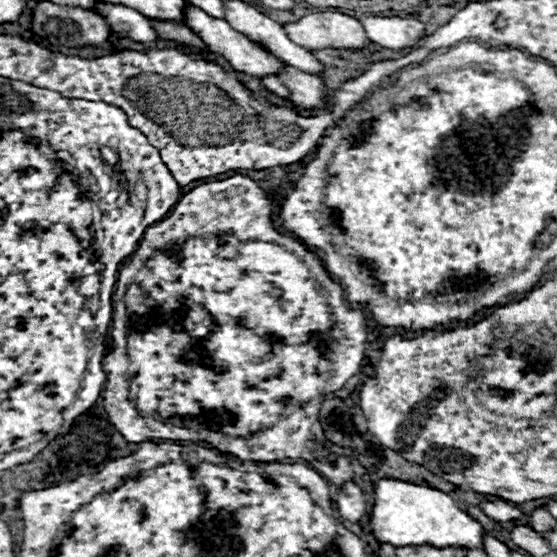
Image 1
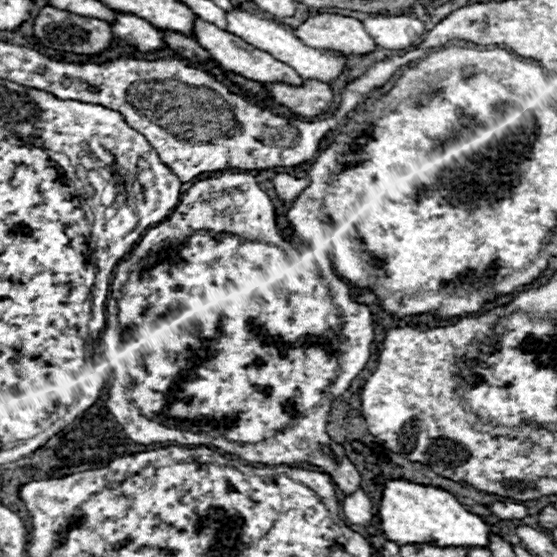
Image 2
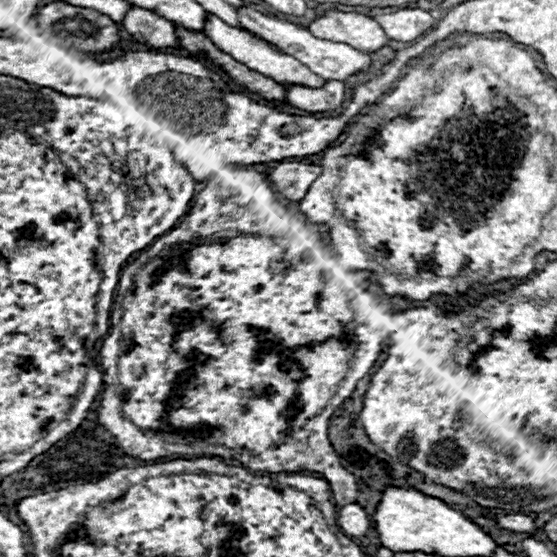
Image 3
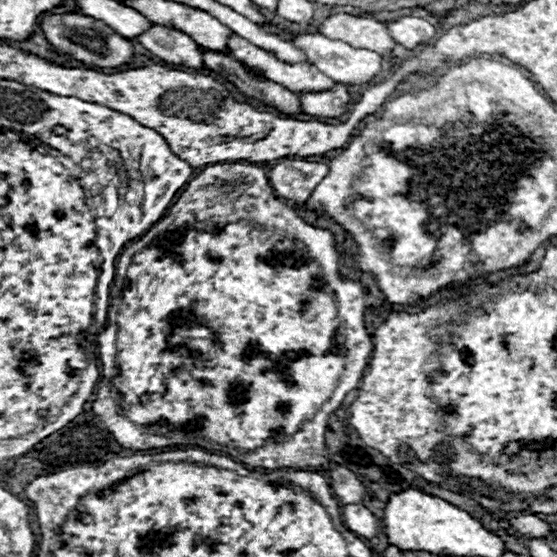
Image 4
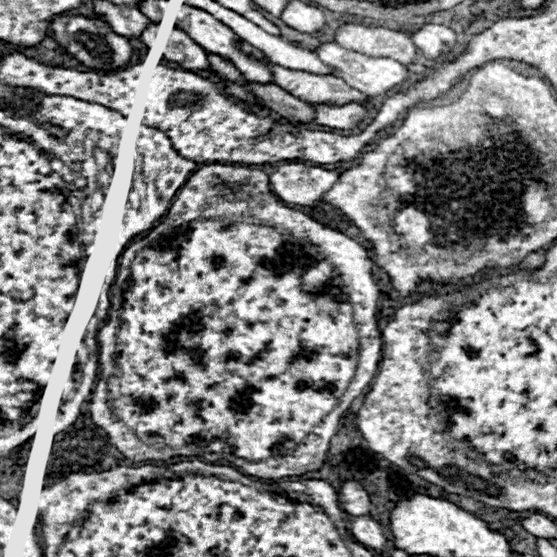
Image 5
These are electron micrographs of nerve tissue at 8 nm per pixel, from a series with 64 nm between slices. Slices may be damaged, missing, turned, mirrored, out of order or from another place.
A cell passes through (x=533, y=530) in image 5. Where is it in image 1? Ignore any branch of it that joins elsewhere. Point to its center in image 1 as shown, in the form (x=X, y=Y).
(x=498, y=510)

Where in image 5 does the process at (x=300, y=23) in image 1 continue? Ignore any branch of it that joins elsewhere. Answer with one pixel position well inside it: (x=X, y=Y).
(x=372, y=41)

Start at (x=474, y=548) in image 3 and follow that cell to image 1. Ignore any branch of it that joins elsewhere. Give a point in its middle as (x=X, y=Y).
(x=406, y=514)

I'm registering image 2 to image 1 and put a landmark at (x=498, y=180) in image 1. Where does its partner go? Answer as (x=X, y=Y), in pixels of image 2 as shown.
(x=507, y=178)

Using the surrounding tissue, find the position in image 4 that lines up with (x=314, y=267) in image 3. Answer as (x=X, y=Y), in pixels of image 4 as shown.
(x=301, y=272)

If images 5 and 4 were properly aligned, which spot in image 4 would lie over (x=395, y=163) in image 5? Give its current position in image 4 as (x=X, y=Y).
(x=385, y=155)

